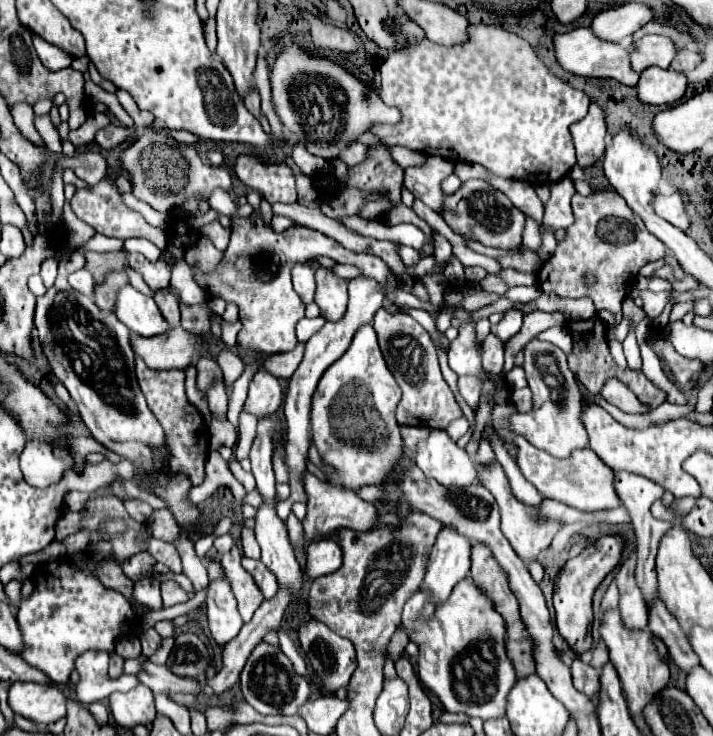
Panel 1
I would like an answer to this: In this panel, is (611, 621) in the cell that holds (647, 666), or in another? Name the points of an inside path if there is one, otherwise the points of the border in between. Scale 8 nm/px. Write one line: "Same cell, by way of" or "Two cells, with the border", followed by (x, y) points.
Same cell, by way of (643, 662), (622, 649)

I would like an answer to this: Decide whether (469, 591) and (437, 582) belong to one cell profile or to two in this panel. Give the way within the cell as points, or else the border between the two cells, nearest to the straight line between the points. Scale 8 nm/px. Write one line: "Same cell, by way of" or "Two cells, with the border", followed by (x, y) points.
Two cells, with the border (434, 610), (438, 603), (448, 599), (454, 587), (462, 579), (470, 575)

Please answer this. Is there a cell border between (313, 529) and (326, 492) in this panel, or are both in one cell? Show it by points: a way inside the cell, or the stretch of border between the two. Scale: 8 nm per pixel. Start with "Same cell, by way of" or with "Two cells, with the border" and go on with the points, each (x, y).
Same cell, by way of (312, 522)

